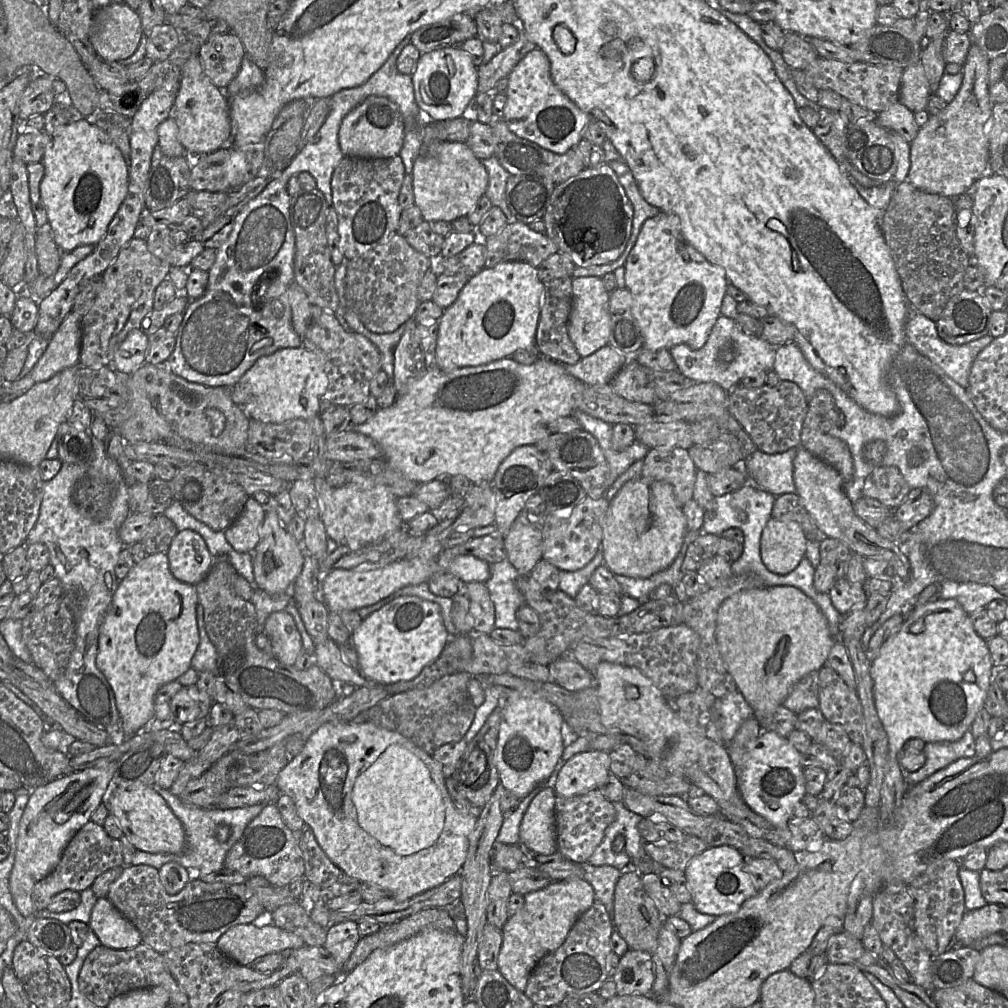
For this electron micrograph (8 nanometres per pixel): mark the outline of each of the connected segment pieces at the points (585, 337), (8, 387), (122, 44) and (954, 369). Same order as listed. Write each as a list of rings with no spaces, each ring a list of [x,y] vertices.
[[[598,276],[572,279],[572,309],[568,320],[568,335],[581,357],[593,354],[609,344],[610,316],[608,311],[610,293]]]
[[[72,311],[54,333],[33,369],[25,377],[1,385],[8,394],[4,402],[15,399],[35,384],[47,381],[67,368],[80,366],[81,342],[82,316]]]
[[[124,2],[96,10],[90,41],[102,60],[117,62],[130,57],[143,36],[138,12]]]
[[[911,307],[906,321],[905,333],[907,341],[912,344],[920,354],[940,367],[948,377],[965,389],[969,386],[969,373],[974,360],[978,354],[994,340],[994,337],[988,334],[964,345],[948,344],[938,335],[936,322]]]

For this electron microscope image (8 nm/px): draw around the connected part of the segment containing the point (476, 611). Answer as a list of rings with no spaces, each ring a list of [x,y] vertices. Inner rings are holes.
[[[461,581],[457,594],[466,596],[470,601],[469,613],[474,630],[489,635],[495,628],[495,610],[485,583]]]

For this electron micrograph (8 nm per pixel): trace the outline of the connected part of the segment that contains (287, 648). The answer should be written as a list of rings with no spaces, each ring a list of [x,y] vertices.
[[[285,610],[273,612],[265,621],[264,632],[275,658],[285,665],[294,665],[303,646],[293,617]]]

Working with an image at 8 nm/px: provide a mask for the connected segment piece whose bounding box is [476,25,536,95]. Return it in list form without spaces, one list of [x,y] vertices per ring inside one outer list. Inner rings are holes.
[[[520,25],[519,33],[519,38],[514,44],[498,52],[489,62],[478,66],[476,95],[494,91],[497,82],[504,77],[508,77],[521,59],[536,48],[536,45],[527,37]]]

